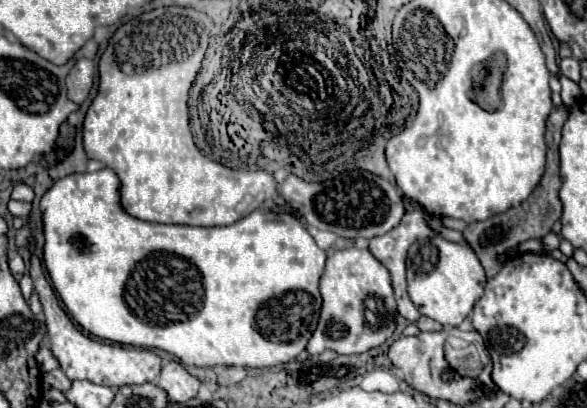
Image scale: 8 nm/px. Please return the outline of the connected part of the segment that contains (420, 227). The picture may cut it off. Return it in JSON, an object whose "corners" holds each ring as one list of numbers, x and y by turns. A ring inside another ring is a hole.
{"corners":[[422,209,408,211,408,213,402,217,402,221,400,221,400,225,398,225,396,229,384,233,382,237,372,237,372,239,370,239,370,251,372,251,372,255,374,255,374,257,390,271,390,275,392,275,392,287,394,287,394,295,396,295,396,303,398,303,398,313,400,313,404,319,408,319,408,321,418,321,418,319,420,319,420,311,414,307,414,303,410,301,410,297,408,293,406,293,406,267,404,267,404,261,406,261,408,247,410,247,414,241,418,241,418,239,422,239,422,237,432,237,432,235,434,235,434,231,430,229,426,217,428,217,428,215,426,215]]}

